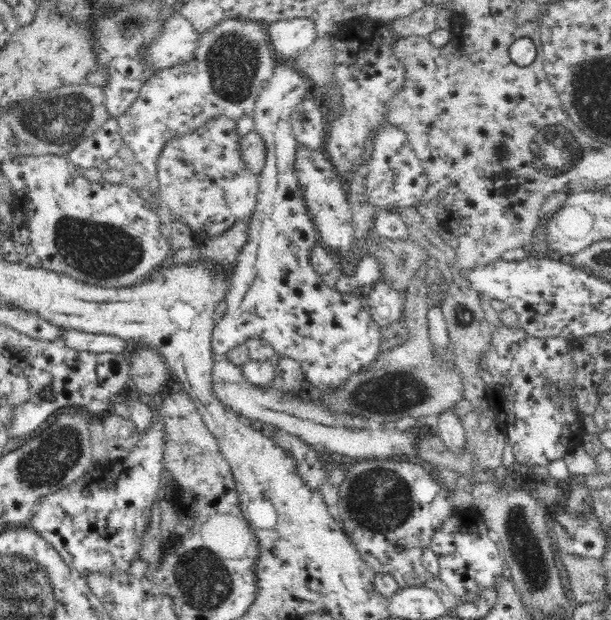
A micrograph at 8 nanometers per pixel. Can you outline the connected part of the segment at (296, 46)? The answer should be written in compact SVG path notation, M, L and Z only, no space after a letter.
M307 17L279 20L266 26L278 61L289 62L318 37L315 22Z

